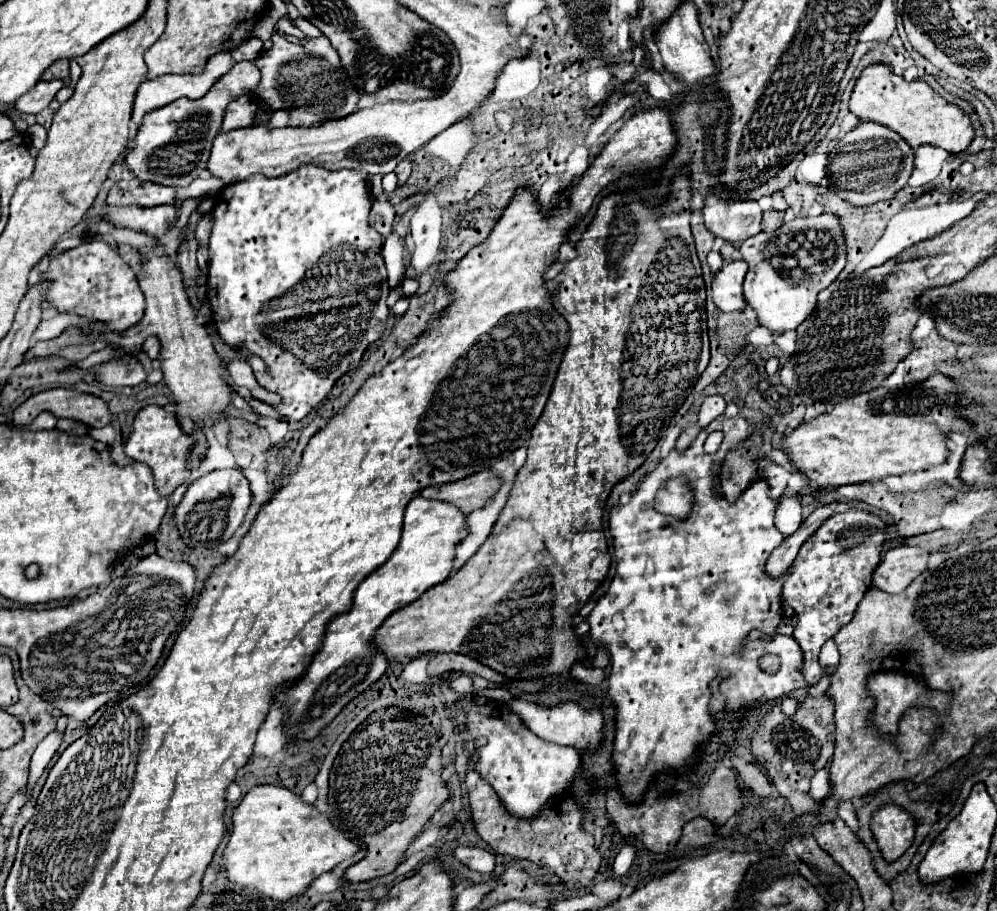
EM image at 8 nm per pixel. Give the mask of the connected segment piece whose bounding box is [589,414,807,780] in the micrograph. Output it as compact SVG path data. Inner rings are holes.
M721 414L713 420L705 430L697 434L691 446L685 452L671 450L669 456L645 478L643 488L631 496L627 506L615 506L611 512L611 536L617 560L617 574L609 586L609 592L599 600L595 610L589 614L591 638L593 642L603 642L609 660L611 660L611 674L609 674L609 696L617 708L617 734L615 734L615 750L613 762L617 768L617 778L637 778L655 744L655 738L669 726L669 724L683 724L683 726L701 726L699 736L693 742L694 753L702 748L704 743L717 731L716 718L709 711L711 700L711 680L719 670L729 670L731 678L719 684L721 694L727 698L729 714L739 710L753 708L757 702L767 702L775 698L783 698L797 688L805 688L807 682L801 674L803 652L799 644L791 636L775 634L771 640L749 640L743 654L739 648L743 646L745 638L753 628L759 628L765 634L773 634L783 618L781 608L781 586L785 576L773 580L765 574L765 562L773 548L777 548L785 536L773 526L773 514L777 502L769 498L769 486L765 480L753 482L735 504L729 504L725 498L719 498L713 490L713 476L711 466L725 458L729 448L739 442L739 438L749 436L751 428L747 420L737 414L735 418L727 418ZM711 432L723 432L723 442L719 450L709 456L703 452L705 438ZM673 476L691 478L697 502L691 510L687 520L673 520L673 516L659 514L653 508L653 498L661 484ZM765 654L777 654L781 658L781 670L775 676L761 672L759 658Z

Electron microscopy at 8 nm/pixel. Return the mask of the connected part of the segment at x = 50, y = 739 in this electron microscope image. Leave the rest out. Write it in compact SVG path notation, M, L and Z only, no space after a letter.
M51 732L49 736L45 736L41 740L41 744L37 746L37 750L33 752L31 758L31 774L29 774L29 784L35 784L39 780L39 776L43 774L43 770L47 768L47 764L51 762L51 758L55 756L55 752L59 750L63 740L61 732Z

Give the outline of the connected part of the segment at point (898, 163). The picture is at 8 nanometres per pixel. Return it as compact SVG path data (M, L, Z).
M865 122L859 124L857 130L853 130L845 140L831 148L833 166L841 166L841 170L839 172L831 170L829 180L837 196L851 198L855 194L857 204L867 206L877 200L889 198L907 184L913 172L913 158L915 154L911 146L897 132L883 128L875 122Z

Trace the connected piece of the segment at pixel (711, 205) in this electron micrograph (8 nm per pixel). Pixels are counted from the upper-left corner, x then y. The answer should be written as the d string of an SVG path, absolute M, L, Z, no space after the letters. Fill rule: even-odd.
M709 194L705 198L703 218L713 236L731 244L741 244L761 232L761 208L757 202L723 202L717 194Z

